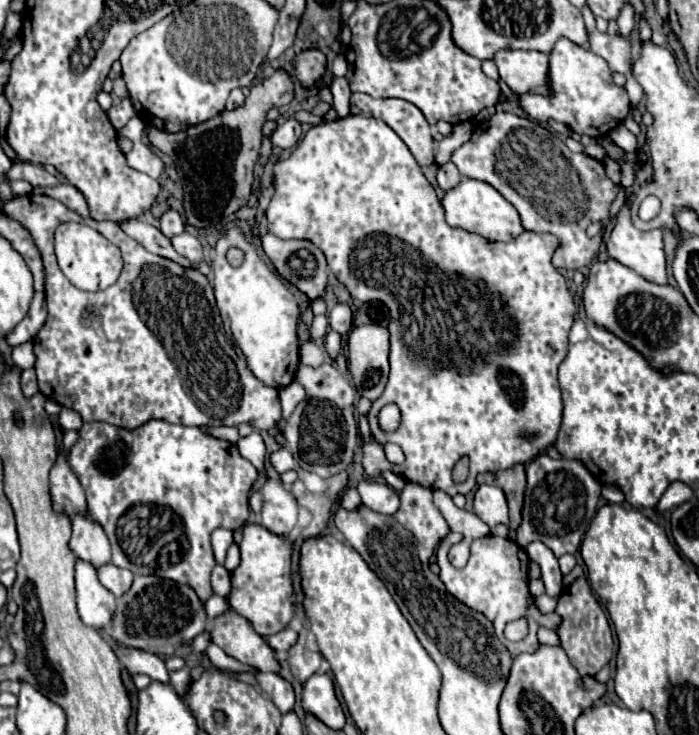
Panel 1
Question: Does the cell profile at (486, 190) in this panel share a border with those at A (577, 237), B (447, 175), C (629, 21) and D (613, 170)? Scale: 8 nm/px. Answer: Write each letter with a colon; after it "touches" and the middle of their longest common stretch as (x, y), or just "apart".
A: touches (499, 194)
B: touches (455, 185)
C: apart
D: apart

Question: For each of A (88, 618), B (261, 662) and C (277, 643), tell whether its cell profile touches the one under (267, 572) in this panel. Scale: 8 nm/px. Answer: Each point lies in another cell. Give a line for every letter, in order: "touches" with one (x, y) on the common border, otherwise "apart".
A: apart
B: touches (247, 620)
C: touches (275, 632)

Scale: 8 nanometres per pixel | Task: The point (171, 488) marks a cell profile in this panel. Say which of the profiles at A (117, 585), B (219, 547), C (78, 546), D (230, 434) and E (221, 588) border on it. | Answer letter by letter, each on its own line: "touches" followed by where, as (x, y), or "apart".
A: touches (123, 568)
B: touches (210, 541)
C: touches (103, 532)
D: touches (220, 438)
E: touches (210, 579)

